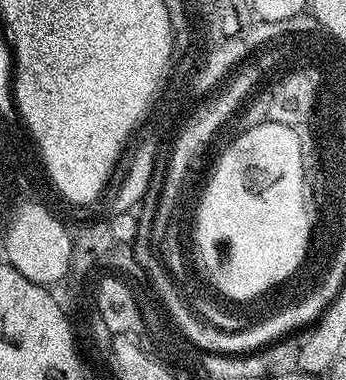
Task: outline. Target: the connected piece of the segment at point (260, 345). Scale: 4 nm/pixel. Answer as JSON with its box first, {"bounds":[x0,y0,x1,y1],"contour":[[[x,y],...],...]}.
{"bounds":[144,267,315,356],"contour":[[[150,267],[150,272],[145,274],[144,279],[146,283],[150,283],[151,289],[158,294],[156,296],[157,302],[160,304],[162,311],[165,312],[166,318],[172,324],[173,330],[179,336],[182,334],[191,343],[189,344],[191,348],[210,352],[214,355],[248,356],[253,352],[269,348],[271,345],[285,340],[289,336],[286,335],[289,331],[294,331],[297,327],[309,328],[315,322],[314,318],[304,311],[304,301],[299,298],[292,303],[291,307],[286,307],[283,311],[278,311],[275,315],[270,315],[267,319],[260,320],[259,323],[256,323],[256,321],[251,322],[242,331],[222,332],[220,329],[205,323],[190,308],[180,290],[179,284],[169,270],[158,271],[158,267]]]}

